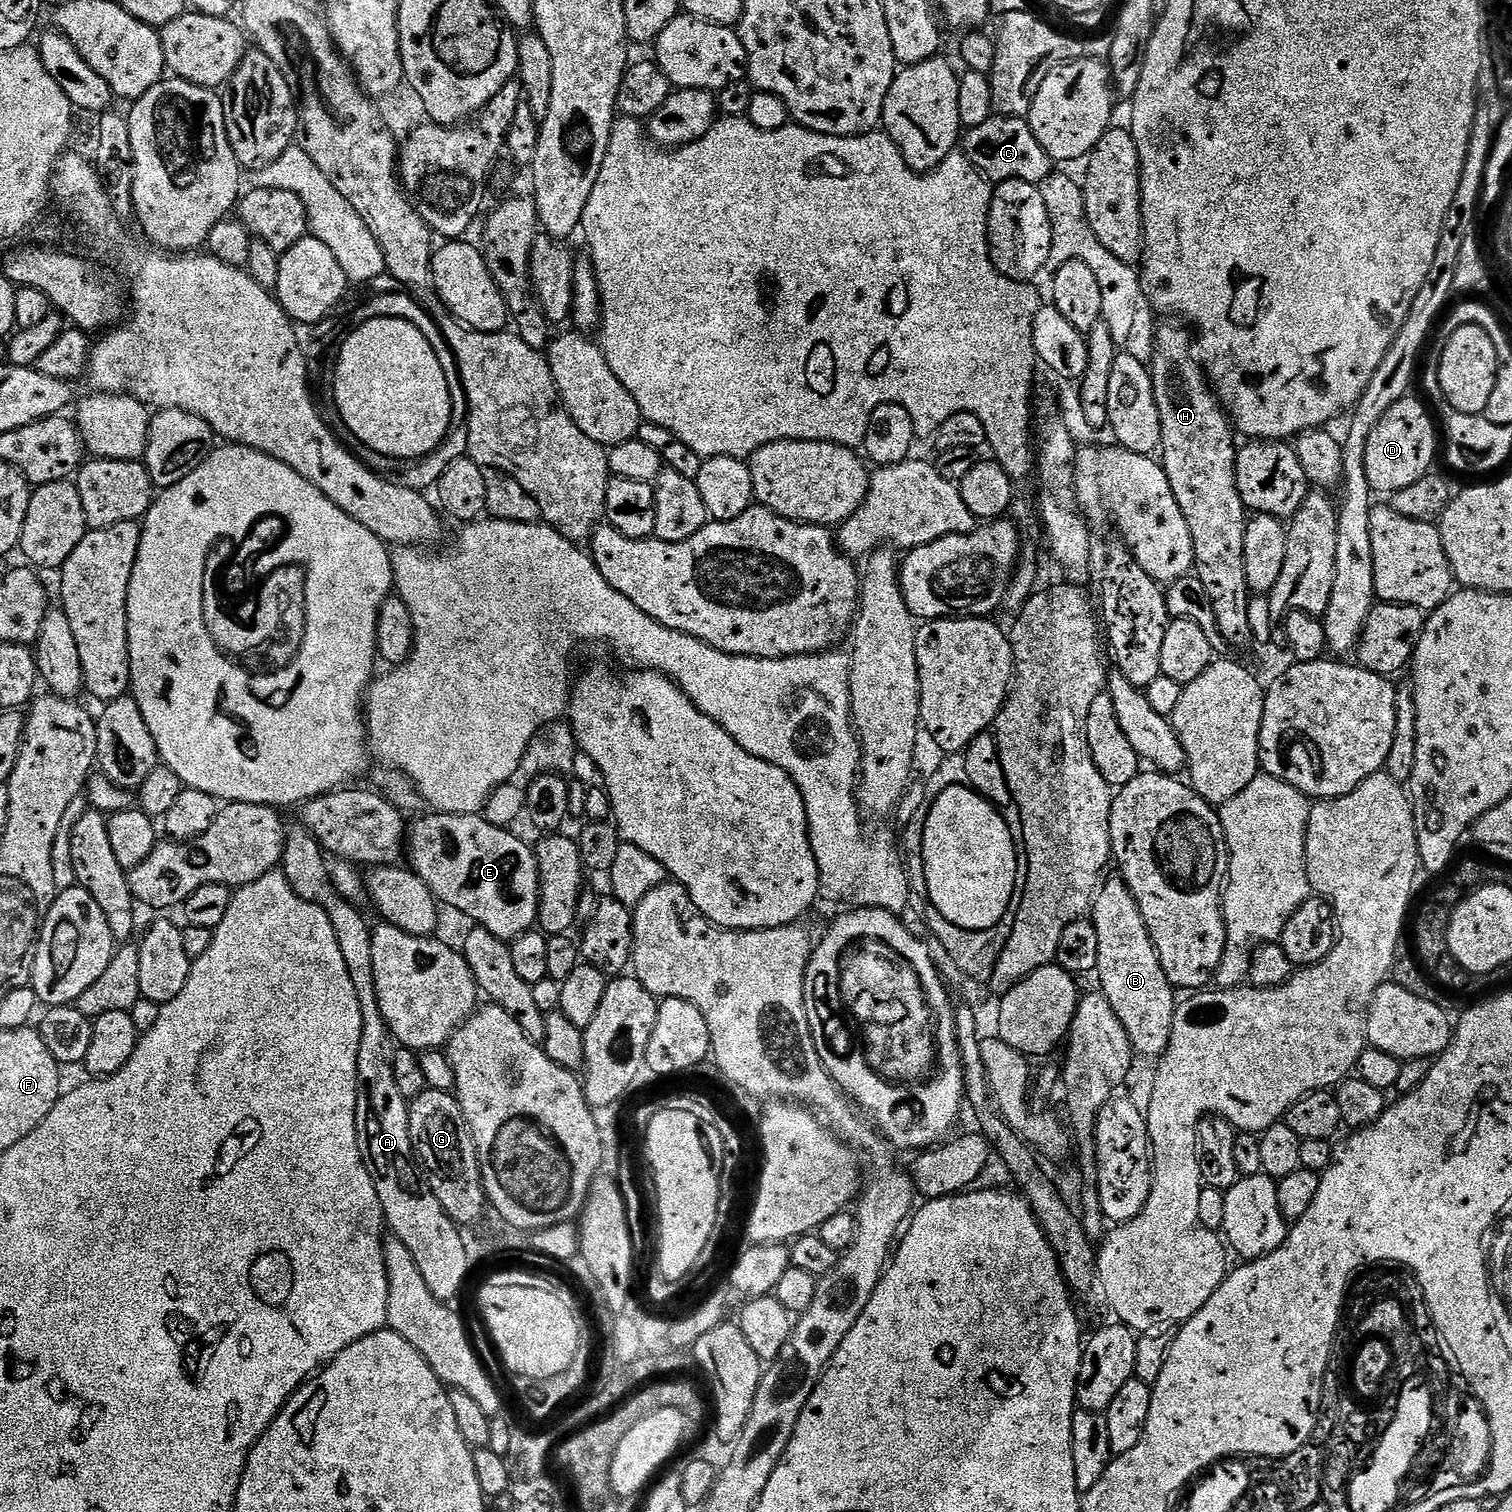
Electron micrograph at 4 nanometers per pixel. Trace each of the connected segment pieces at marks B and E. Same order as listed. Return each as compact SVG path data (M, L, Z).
M1107 879L1100 886L1090 909L1098 937L1098 988L1125 1027L1133 1051L1139 1057L1158 1058L1169 1044L1173 1014L1178 1003L1177 997L1174 998L1176 990L1158 961L1137 903L1123 879L1115 879Z
M436 810L431 814L417 815L406 828L406 864L407 867L418 874L418 878L422 878L422 882L426 882L426 886L430 886L430 890L436 895L437 901L445 909L453 908L454 911L469 916L473 925L490 930L490 934L494 934L499 940L511 942L524 932L533 931L537 927L540 915L540 871L538 870L536 853L531 843L528 845L526 841L519 840L512 832L514 831L509 830L507 827L492 825L490 821L480 814L461 814L459 812Z

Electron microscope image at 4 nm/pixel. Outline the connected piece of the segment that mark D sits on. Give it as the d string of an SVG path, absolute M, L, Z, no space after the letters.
M1409 394L1394 402L1366 442L1366 478L1370 478L1373 493L1391 494L1429 475L1431 468L1428 467L1436 456L1438 428L1432 425L1432 416L1424 409L1423 402L1414 396Z

